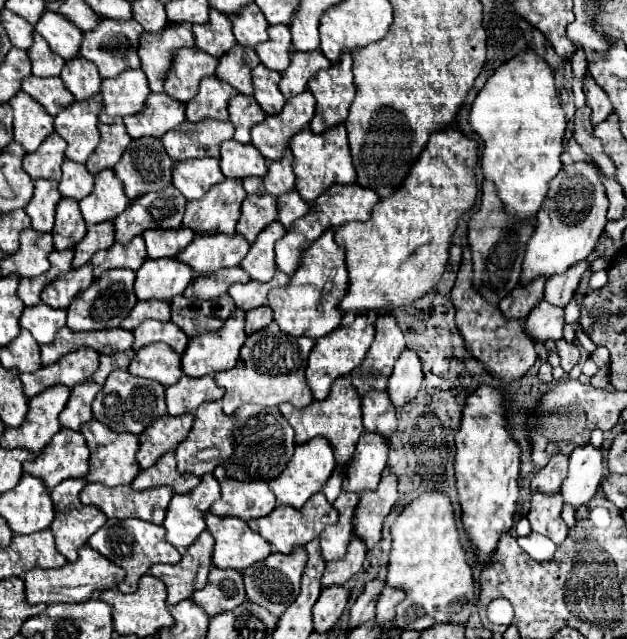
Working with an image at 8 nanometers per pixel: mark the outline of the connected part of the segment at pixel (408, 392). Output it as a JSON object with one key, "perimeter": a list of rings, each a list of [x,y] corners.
{"perimeter":[[[404,349],[388,379],[388,395],[394,407],[402,407],[410,399],[414,399],[420,389],[420,383],[422,383],[420,359],[412,349]]]}

